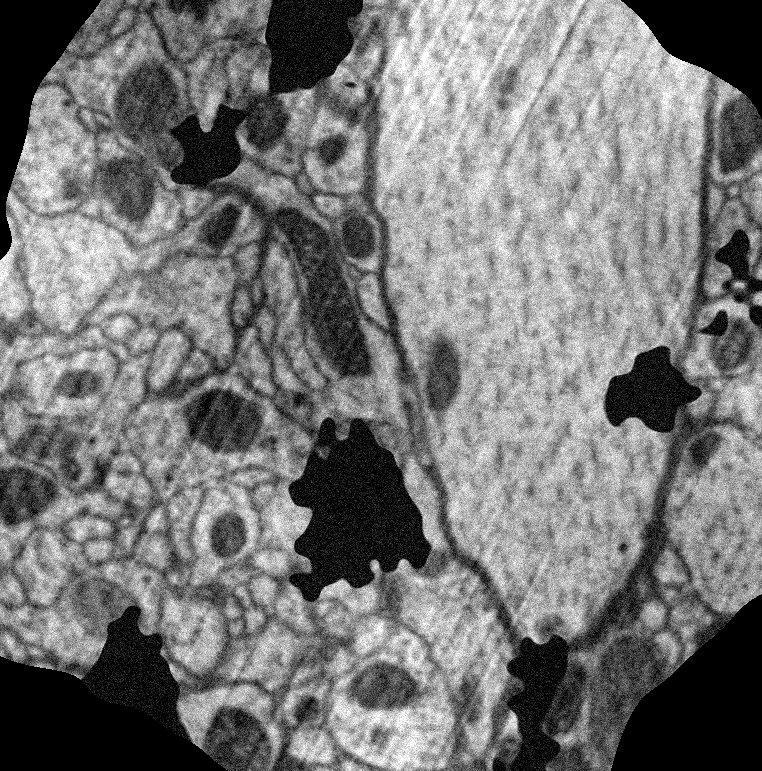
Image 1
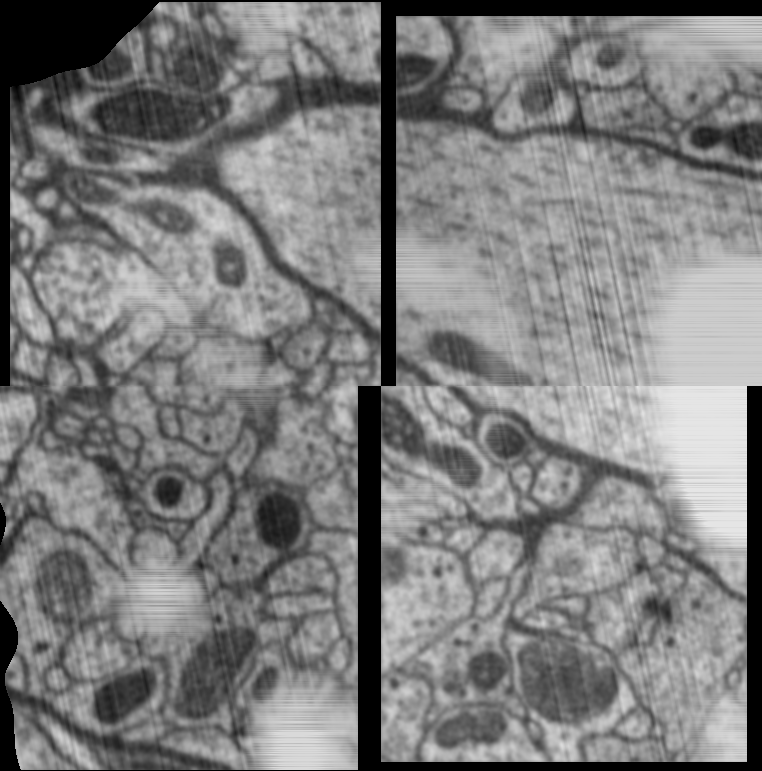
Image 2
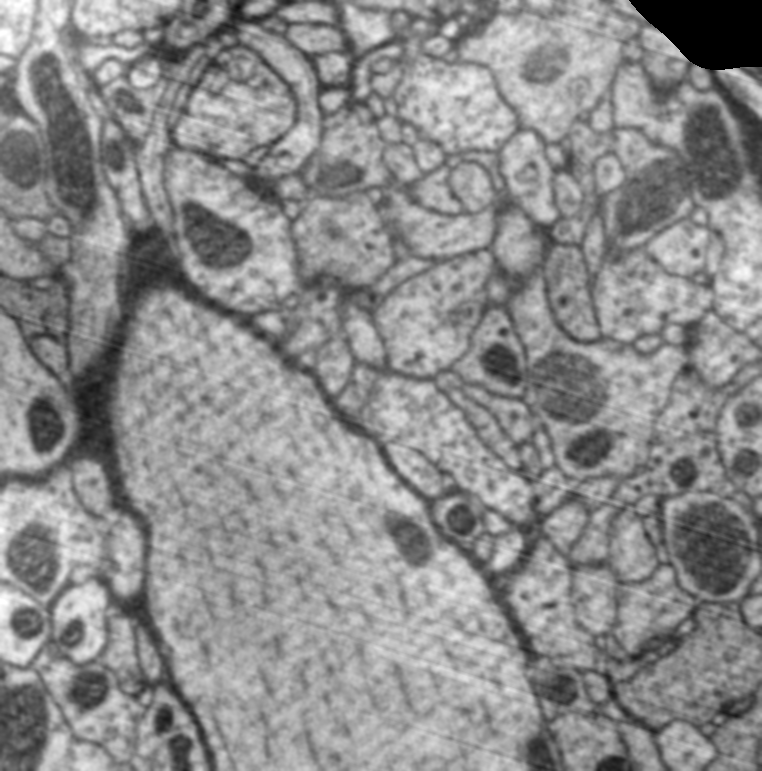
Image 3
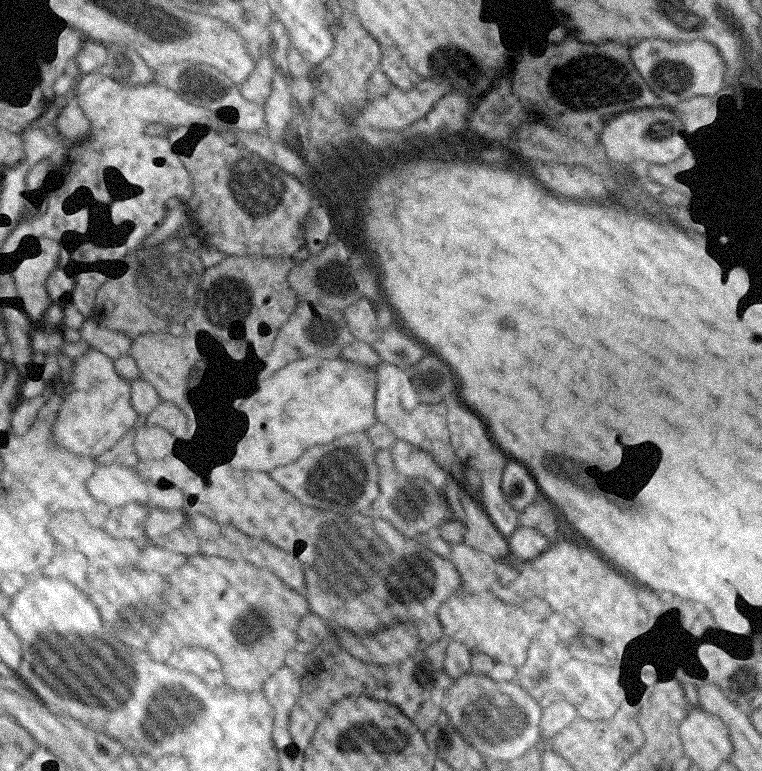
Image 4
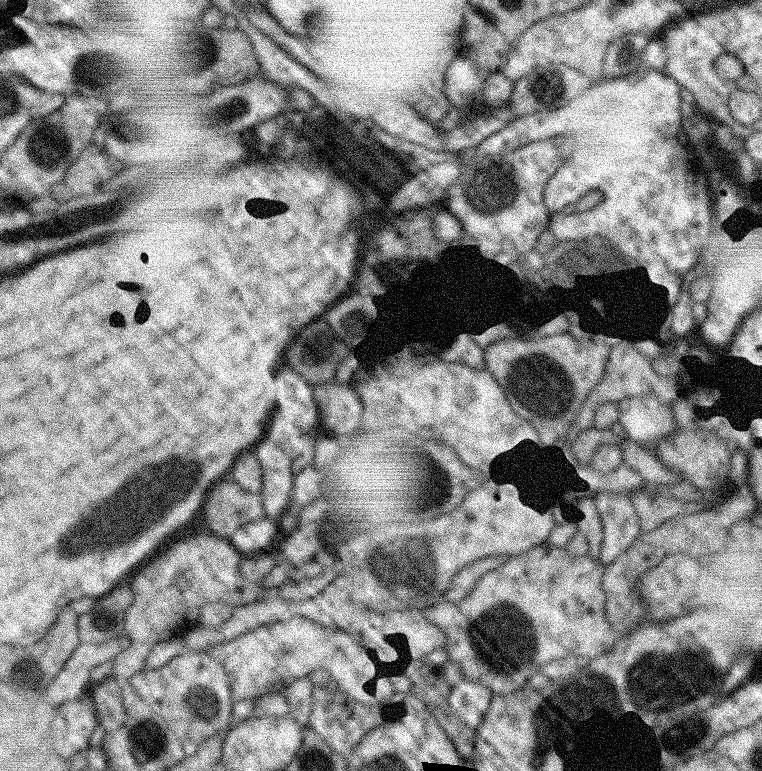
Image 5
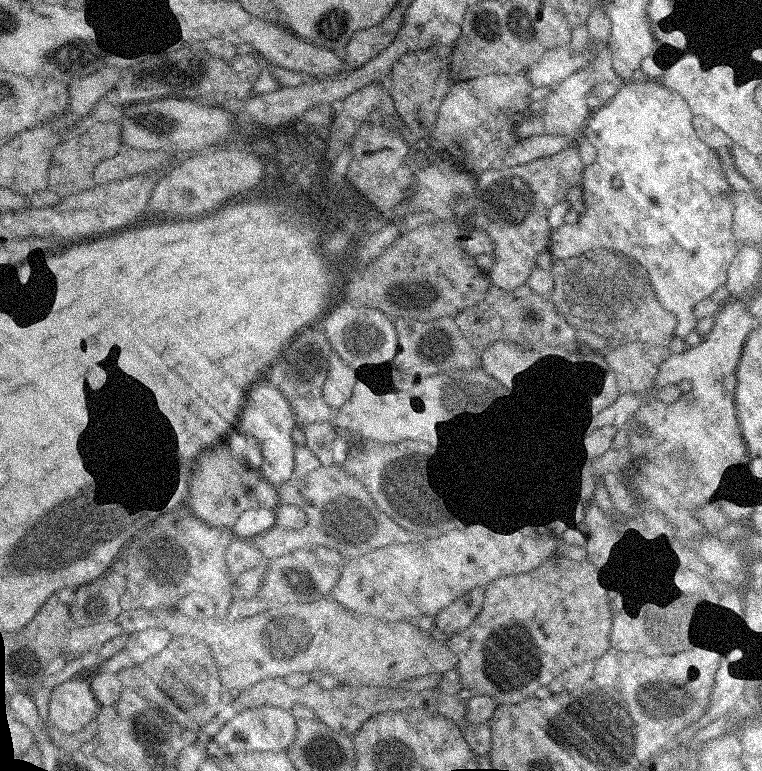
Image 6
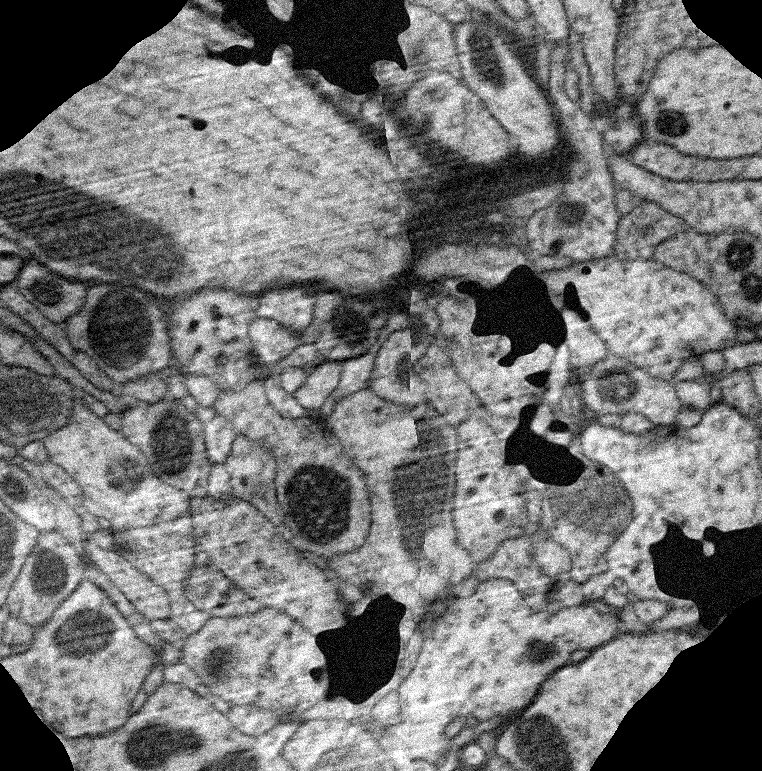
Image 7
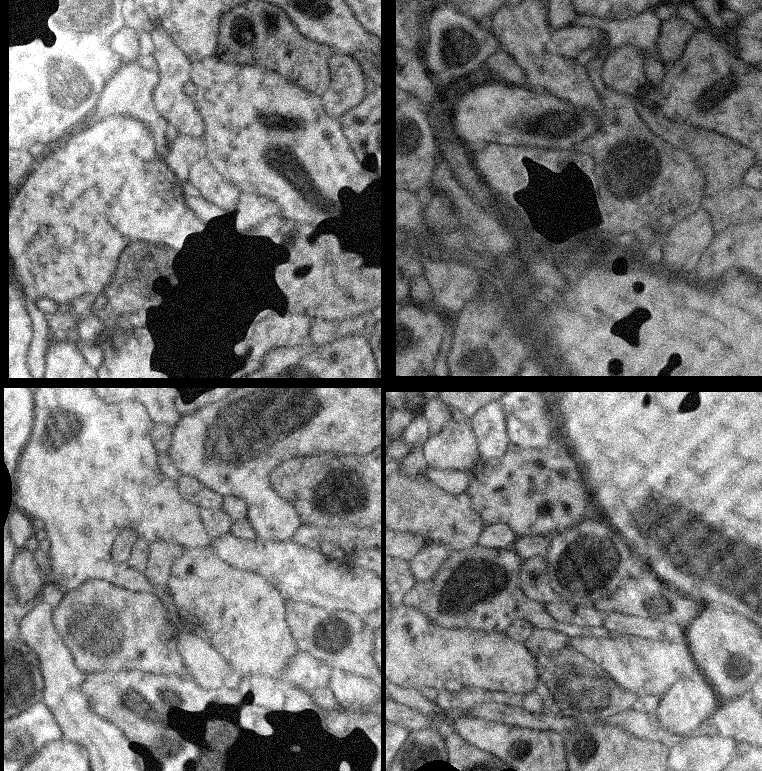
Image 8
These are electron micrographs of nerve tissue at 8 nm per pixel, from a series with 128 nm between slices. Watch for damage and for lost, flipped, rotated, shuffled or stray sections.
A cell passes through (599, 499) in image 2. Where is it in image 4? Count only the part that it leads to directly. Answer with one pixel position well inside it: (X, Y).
(601, 603)

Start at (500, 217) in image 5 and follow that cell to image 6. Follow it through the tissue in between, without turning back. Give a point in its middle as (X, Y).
(511, 205)

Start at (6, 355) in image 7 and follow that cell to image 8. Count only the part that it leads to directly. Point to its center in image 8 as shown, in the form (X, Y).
(647, 668)

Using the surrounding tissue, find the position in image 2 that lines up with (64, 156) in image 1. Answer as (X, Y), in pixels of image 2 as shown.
(486, 748)

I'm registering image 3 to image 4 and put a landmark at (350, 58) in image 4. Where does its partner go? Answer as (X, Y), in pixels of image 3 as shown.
(44, 304)

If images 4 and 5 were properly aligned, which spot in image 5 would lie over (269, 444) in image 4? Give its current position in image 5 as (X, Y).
(480, 447)

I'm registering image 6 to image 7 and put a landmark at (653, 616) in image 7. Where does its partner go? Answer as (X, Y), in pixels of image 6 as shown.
(741, 299)

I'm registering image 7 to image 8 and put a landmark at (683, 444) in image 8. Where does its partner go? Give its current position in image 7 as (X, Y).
(171, 187)

